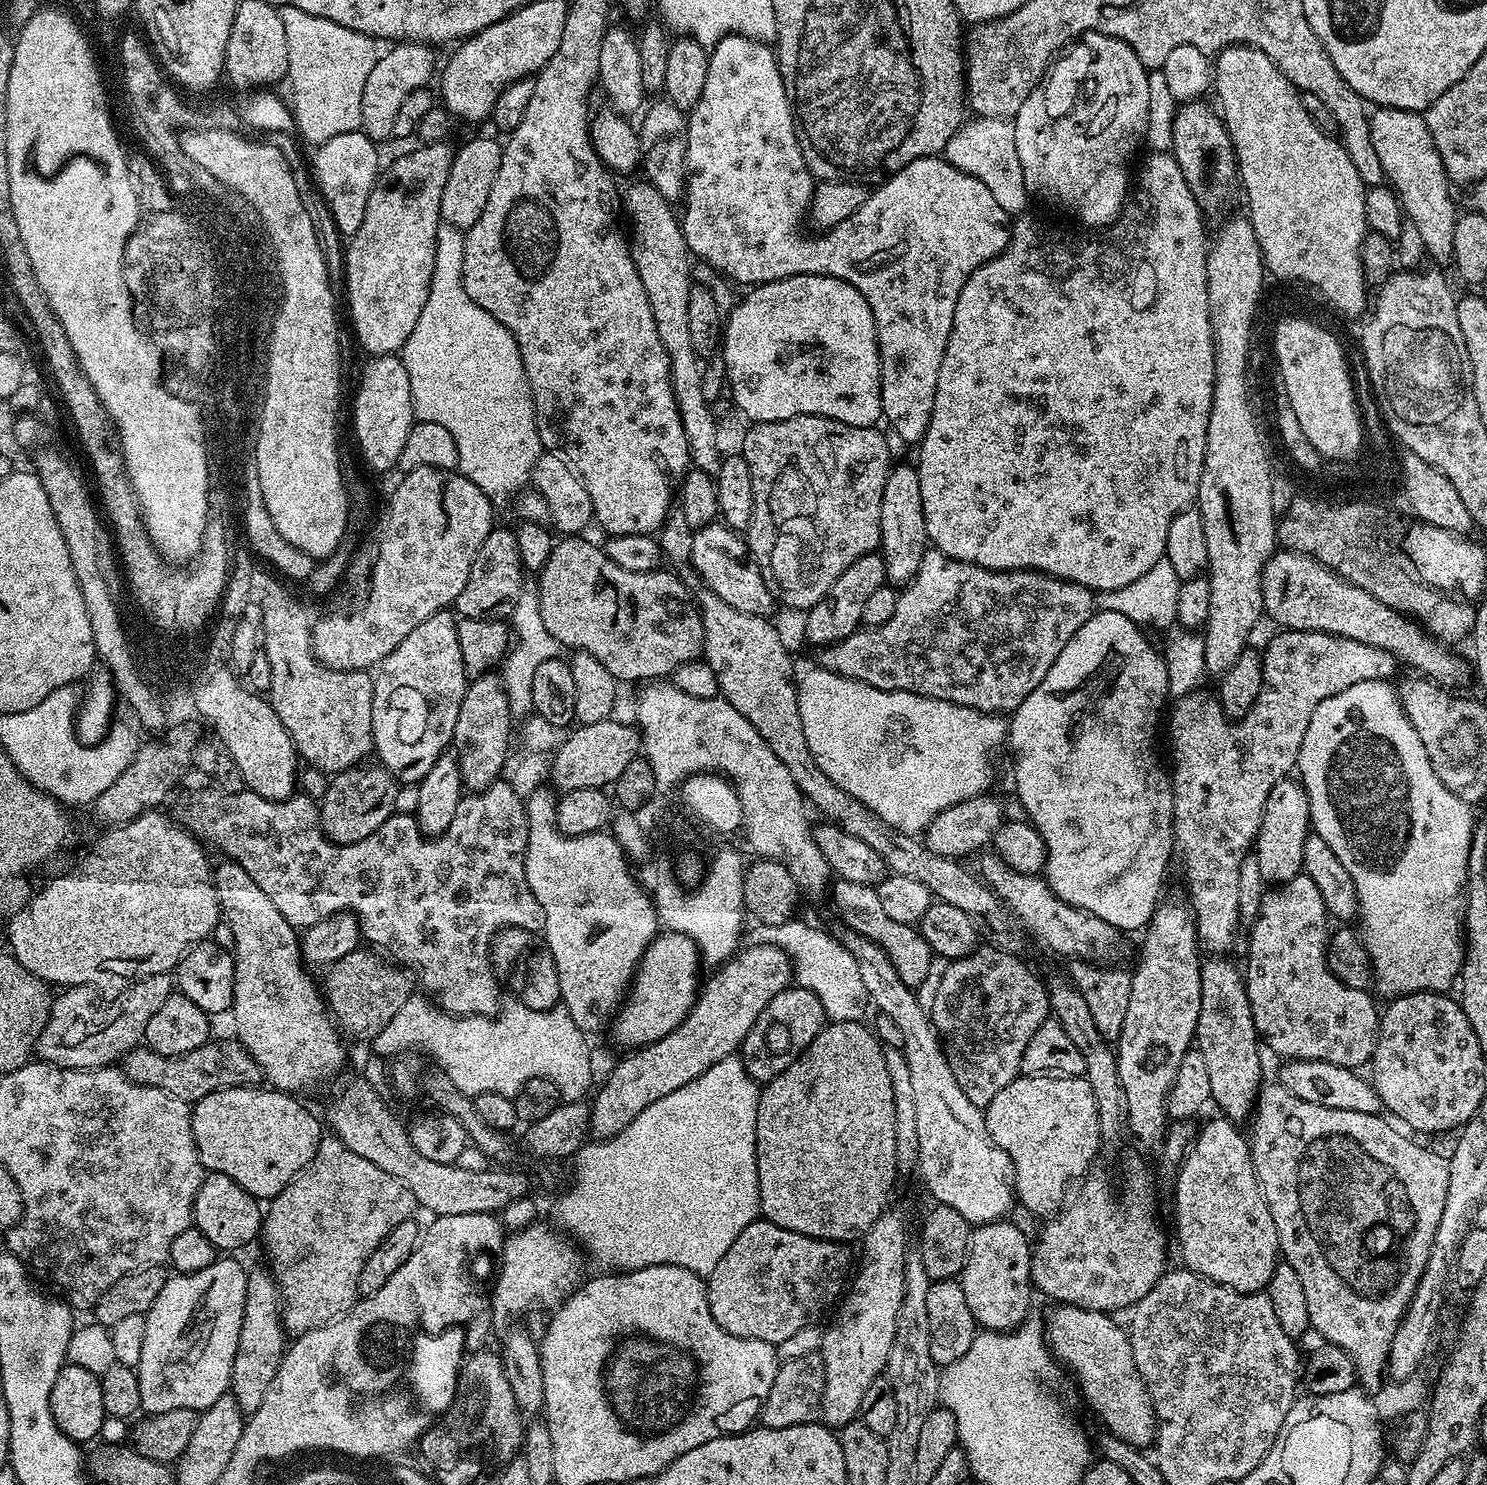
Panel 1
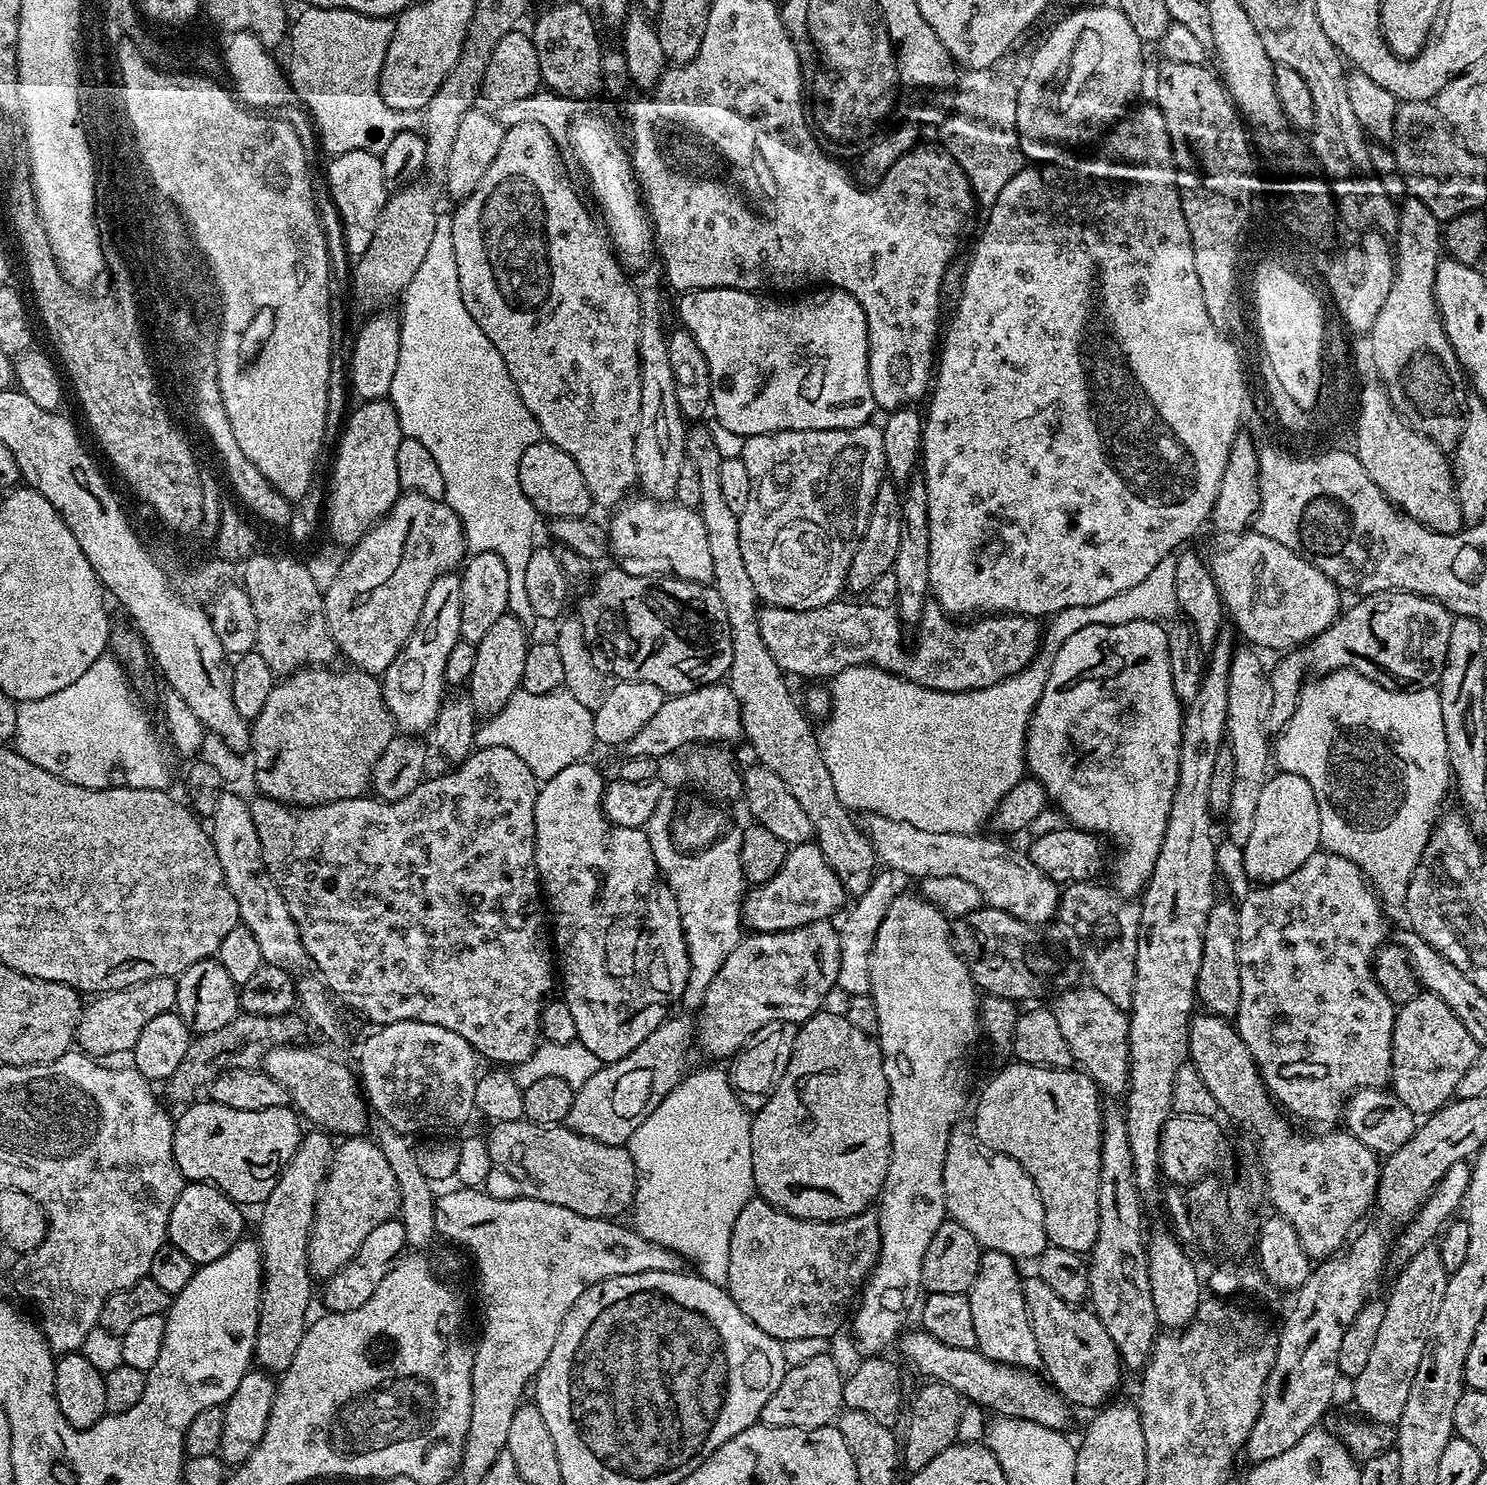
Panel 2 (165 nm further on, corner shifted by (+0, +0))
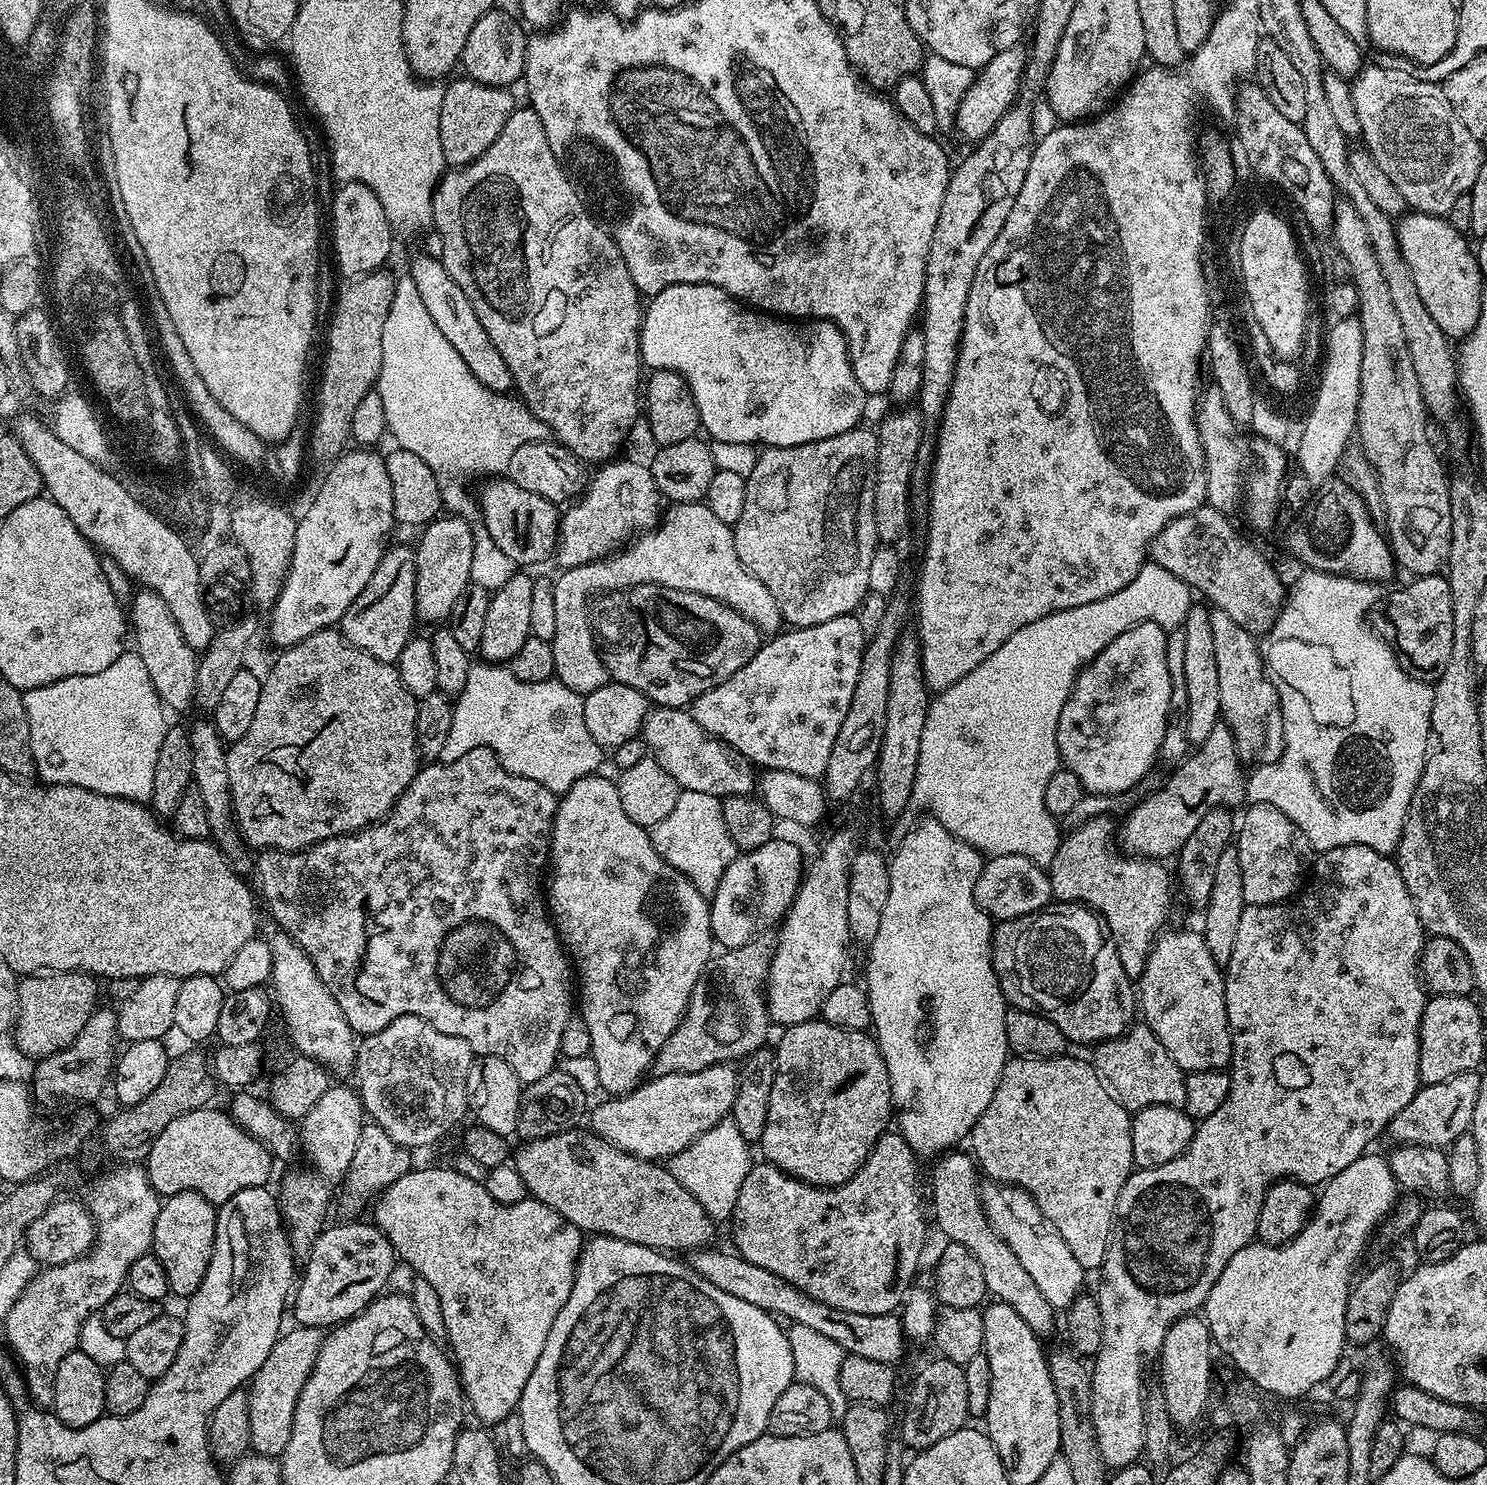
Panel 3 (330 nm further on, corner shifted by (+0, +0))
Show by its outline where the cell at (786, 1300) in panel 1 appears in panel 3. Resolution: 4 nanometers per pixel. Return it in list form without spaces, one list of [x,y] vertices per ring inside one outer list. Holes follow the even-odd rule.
[[[889,1130],[878,1138],[878,1142],[870,1150],[863,1166],[845,1184],[839,1184],[833,1188],[819,1188],[813,1184],[807,1184],[804,1180],[794,1178],[786,1174],[781,1168],[776,1168],[767,1162],[753,1163],[748,1169],[746,1178],[742,1178],[741,1190],[734,1203],[733,1212],[730,1217],[732,1224],[732,1240],[735,1251],[746,1262],[754,1262],[754,1266],[762,1266],[762,1270],[770,1270],[770,1274],[778,1274],[786,1282],[793,1284],[802,1294],[822,1302],[826,1306],[834,1306],[834,1310],[842,1310],[850,1314],[870,1314],[871,1316],[886,1316],[895,1313],[903,1305],[904,1297],[908,1295],[913,1287],[912,1279],[920,1268],[920,1255],[924,1252],[924,1239],[928,1236],[928,1224],[924,1221],[926,1216],[926,1200],[920,1197],[920,1168],[918,1157],[912,1151],[912,1147],[906,1142],[906,1138],[899,1131]]]

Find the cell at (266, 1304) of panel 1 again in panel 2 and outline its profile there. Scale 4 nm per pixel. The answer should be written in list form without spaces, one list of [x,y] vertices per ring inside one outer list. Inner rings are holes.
[[[323,1130],[308,1131],[301,1135],[290,1162],[281,1170],[278,1182],[274,1182],[274,1190],[270,1190],[270,1198],[266,1198],[259,1209],[258,1243],[264,1281],[260,1287],[254,1360],[269,1374],[279,1374],[288,1369],[302,1343],[304,1329],[310,1323],[308,1303],[312,1300],[314,1277],[308,1269],[308,1236],[312,1232],[316,1199],[330,1167],[334,1143],[333,1137]]]

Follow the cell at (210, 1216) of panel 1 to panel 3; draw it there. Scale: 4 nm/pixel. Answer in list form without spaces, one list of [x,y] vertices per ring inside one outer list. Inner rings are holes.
[[[179,1192],[161,1203],[158,1222],[154,1222],[150,1252],[158,1258],[158,1262],[162,1262],[162,1270],[166,1270],[168,1279],[168,1291],[173,1297],[193,1296],[198,1286],[202,1286],[202,1278],[206,1278],[210,1258],[214,1254],[217,1211],[217,1205],[211,1204],[197,1192]]]

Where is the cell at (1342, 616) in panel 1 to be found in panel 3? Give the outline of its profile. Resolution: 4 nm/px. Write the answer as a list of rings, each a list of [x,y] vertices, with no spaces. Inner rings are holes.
[[[1207,506],[1198,507],[1190,514],[1174,518],[1174,522],[1170,522],[1153,538],[1150,549],[1151,563],[1162,570],[1170,570],[1170,574],[1186,582],[1189,588],[1199,595],[1201,592],[1205,596],[1203,599],[1212,608],[1221,608],[1226,611],[1235,622],[1242,626],[1243,630],[1253,634],[1267,634],[1280,617],[1280,609],[1283,608],[1286,599],[1286,584],[1280,581],[1275,566],[1254,545],[1240,540],[1235,526],[1228,520],[1231,519],[1225,513]]]

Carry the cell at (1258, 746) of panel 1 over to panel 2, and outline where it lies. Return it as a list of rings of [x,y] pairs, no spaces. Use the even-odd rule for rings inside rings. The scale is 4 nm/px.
[[[1375,592],[1369,596],[1360,596],[1357,601],[1353,608],[1345,607],[1325,632],[1309,640],[1307,644],[1281,655],[1284,657],[1276,664],[1277,677],[1275,676],[1279,687],[1295,693],[1305,679],[1304,672],[1327,674],[1348,668],[1378,682],[1378,686],[1397,688],[1400,692],[1436,688],[1446,666],[1446,645],[1450,642],[1450,626],[1454,619],[1446,606],[1428,596],[1419,596],[1413,592]]]

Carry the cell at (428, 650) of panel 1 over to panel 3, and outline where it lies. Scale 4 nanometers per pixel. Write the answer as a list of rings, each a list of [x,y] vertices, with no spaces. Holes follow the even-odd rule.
[[[444,514],[439,518],[432,521],[431,524],[427,525],[423,529],[424,532],[420,536],[420,541],[417,544],[414,544],[414,555],[416,557],[416,614],[417,617],[421,621],[423,620],[440,620],[436,622],[444,622],[451,617],[452,611],[454,610],[454,606],[458,606],[458,598],[462,598],[462,594],[464,591],[468,589],[468,585],[472,583],[472,579],[470,578],[470,566],[474,562],[474,542],[476,541],[476,533],[474,531],[473,525],[471,524],[465,517],[458,516],[455,514]]]

